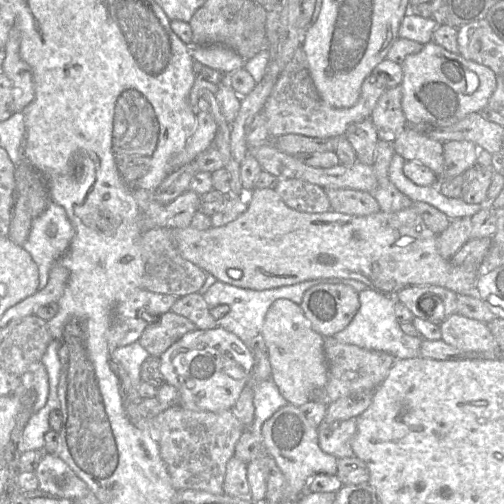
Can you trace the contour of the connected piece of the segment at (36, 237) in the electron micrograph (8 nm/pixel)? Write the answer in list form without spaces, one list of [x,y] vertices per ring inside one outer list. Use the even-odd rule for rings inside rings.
[[[53,202],[32,219],[28,239],[22,247],[38,267],[38,290],[46,286],[52,265],[67,250],[74,234],[65,209]]]

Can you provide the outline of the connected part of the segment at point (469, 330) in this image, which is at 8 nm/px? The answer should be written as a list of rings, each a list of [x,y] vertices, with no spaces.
[[[455,313],[439,326],[445,343],[482,358],[500,358],[497,342],[486,323]]]

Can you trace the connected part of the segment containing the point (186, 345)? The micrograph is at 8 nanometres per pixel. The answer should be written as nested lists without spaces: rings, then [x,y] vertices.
[[[220,327],[189,332],[160,356],[165,382],[179,391],[180,405],[193,411],[231,410],[249,383],[253,366],[253,352],[237,335]]]

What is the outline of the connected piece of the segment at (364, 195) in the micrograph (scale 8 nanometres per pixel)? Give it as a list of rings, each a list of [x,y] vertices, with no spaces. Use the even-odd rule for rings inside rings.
[[[325,189],[330,211],[354,216],[366,216],[380,211],[371,193],[354,189]]]

